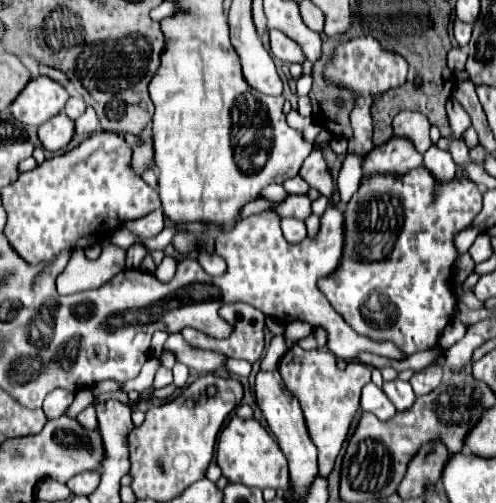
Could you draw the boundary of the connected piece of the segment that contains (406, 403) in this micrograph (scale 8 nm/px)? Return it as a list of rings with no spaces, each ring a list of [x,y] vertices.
[[[395,378],[391,382],[383,382],[383,392],[387,394],[387,398],[395,404],[395,408],[399,412],[411,408],[413,402],[415,402],[415,392],[413,392],[411,384],[403,382],[399,378]]]

